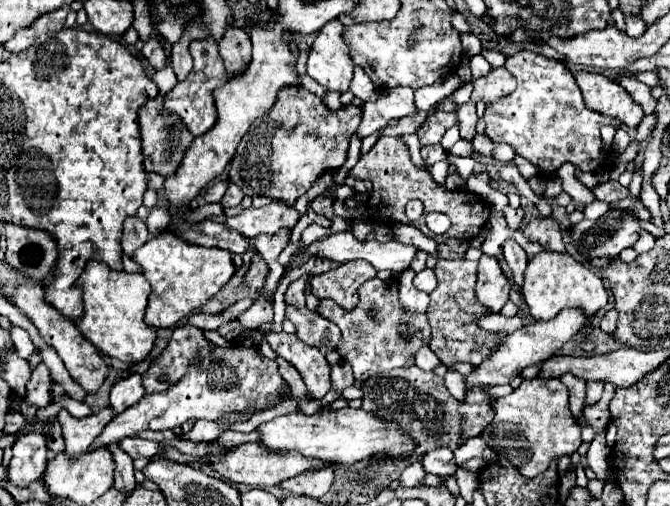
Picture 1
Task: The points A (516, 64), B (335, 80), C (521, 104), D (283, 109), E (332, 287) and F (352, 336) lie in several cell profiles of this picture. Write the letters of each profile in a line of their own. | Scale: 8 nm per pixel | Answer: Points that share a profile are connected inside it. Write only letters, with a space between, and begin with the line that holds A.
A C
B
D
E
F

